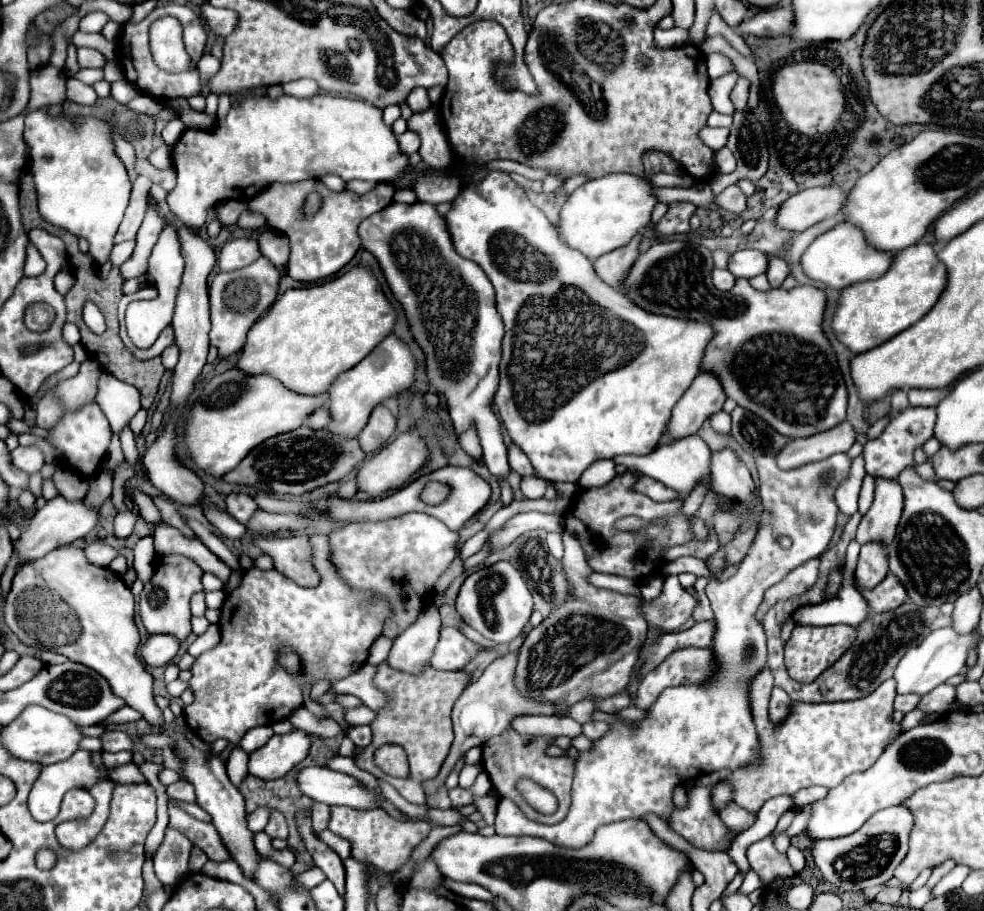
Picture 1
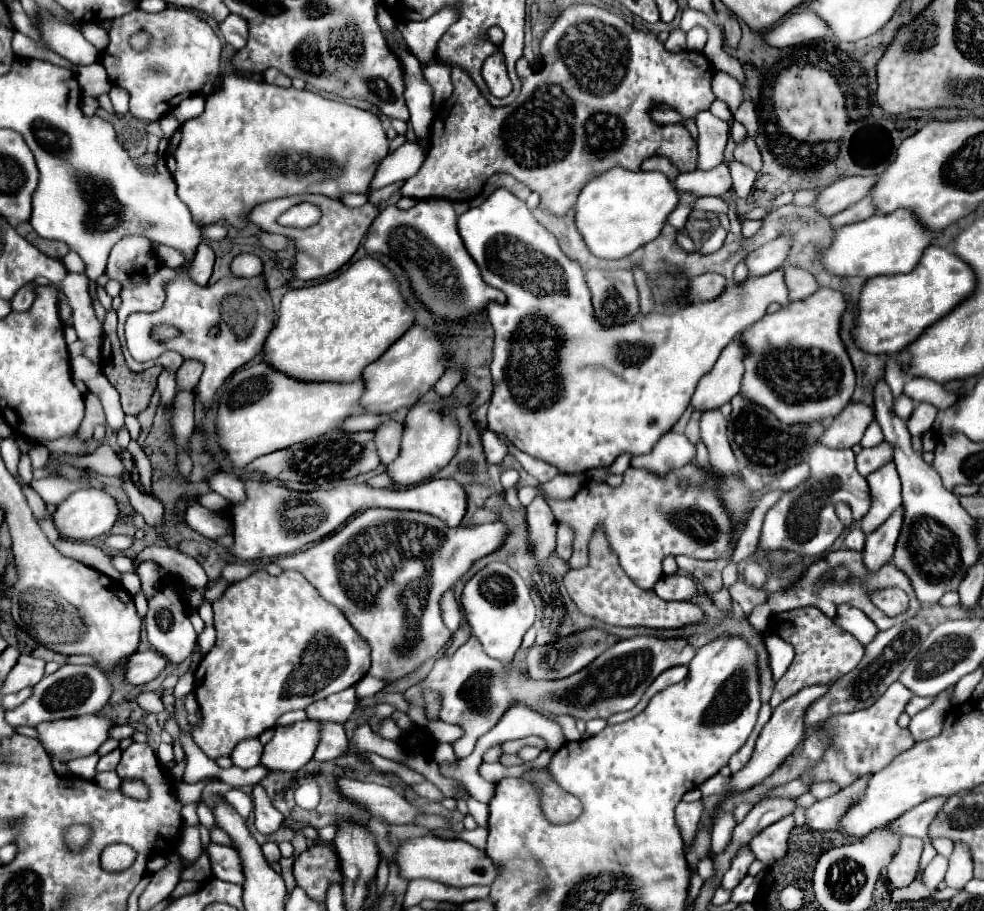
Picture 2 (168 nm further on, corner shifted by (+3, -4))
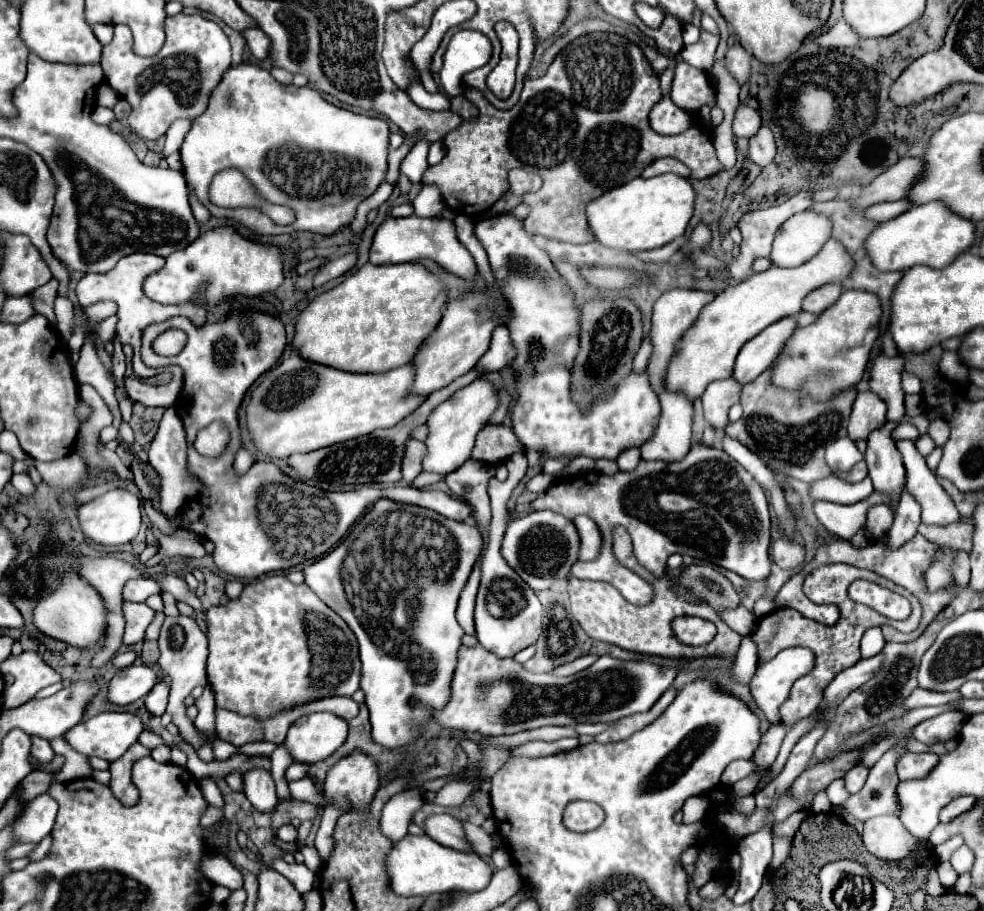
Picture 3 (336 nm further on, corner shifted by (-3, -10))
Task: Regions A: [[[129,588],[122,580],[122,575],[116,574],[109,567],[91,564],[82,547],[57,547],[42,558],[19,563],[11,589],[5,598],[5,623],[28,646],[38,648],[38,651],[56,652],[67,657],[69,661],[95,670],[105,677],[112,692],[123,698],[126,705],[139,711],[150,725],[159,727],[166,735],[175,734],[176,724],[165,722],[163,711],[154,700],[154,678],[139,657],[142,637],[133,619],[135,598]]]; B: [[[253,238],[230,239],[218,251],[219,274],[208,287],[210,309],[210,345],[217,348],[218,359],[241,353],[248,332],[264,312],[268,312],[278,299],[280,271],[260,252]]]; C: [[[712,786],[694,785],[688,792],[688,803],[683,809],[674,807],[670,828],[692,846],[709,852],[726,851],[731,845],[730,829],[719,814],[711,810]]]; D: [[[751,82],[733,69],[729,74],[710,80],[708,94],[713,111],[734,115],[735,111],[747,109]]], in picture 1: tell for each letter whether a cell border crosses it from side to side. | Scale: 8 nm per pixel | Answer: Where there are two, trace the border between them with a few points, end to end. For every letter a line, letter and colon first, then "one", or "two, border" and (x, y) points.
A: one
B: two, border (262, 255), (242, 268), (219, 271)
C: one
D: two, border (740, 77), (734, 83), (729, 94), (736, 110)

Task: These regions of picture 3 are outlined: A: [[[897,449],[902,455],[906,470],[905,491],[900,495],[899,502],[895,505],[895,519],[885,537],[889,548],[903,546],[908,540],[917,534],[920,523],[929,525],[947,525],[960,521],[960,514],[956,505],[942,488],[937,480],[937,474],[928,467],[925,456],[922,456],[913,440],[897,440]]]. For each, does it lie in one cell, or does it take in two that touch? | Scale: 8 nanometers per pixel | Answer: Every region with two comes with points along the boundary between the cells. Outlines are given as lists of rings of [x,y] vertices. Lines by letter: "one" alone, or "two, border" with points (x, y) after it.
A: two, border (904, 491), (907, 491), (920, 506), (921, 522)

